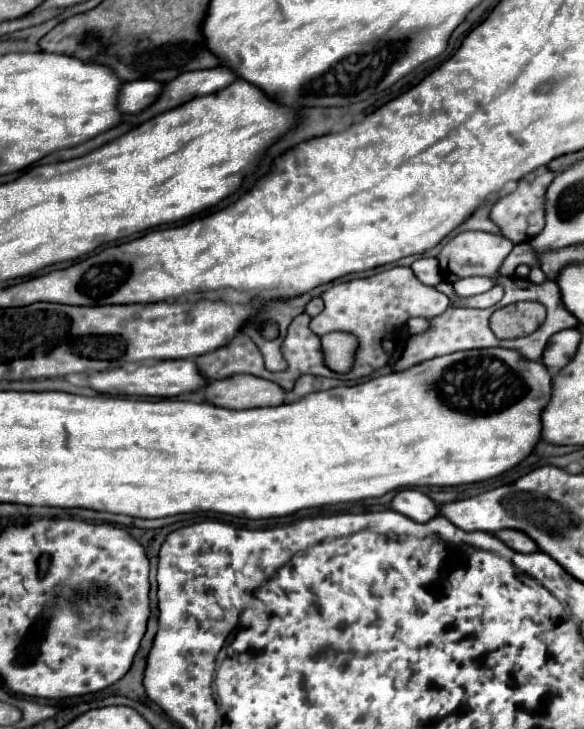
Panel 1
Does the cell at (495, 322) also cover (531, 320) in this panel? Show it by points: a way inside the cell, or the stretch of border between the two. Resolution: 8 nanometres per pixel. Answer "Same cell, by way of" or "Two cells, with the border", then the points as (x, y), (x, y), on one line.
Same cell, by way of (513, 320)

